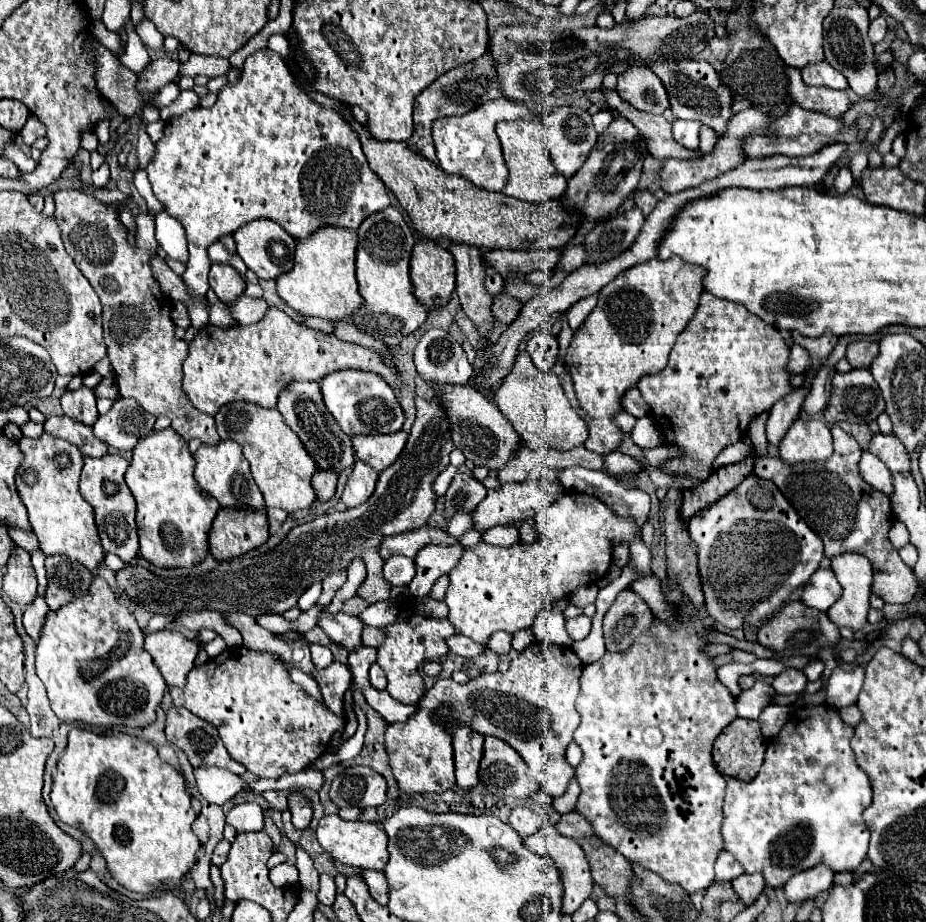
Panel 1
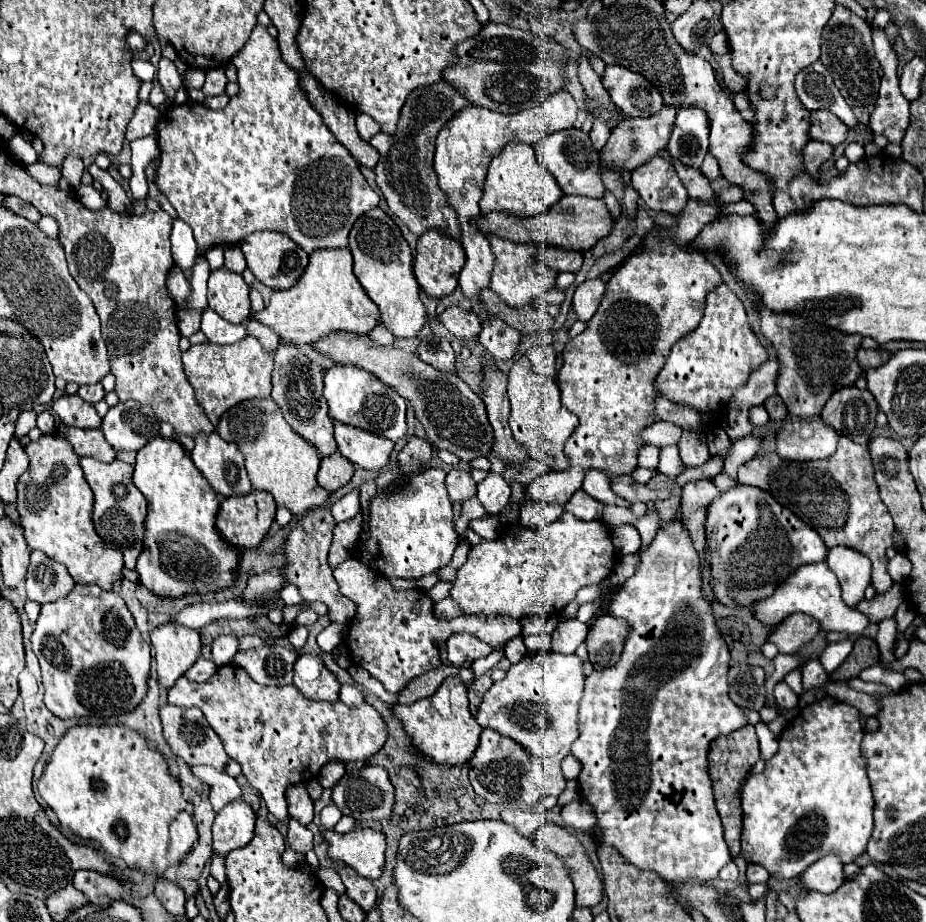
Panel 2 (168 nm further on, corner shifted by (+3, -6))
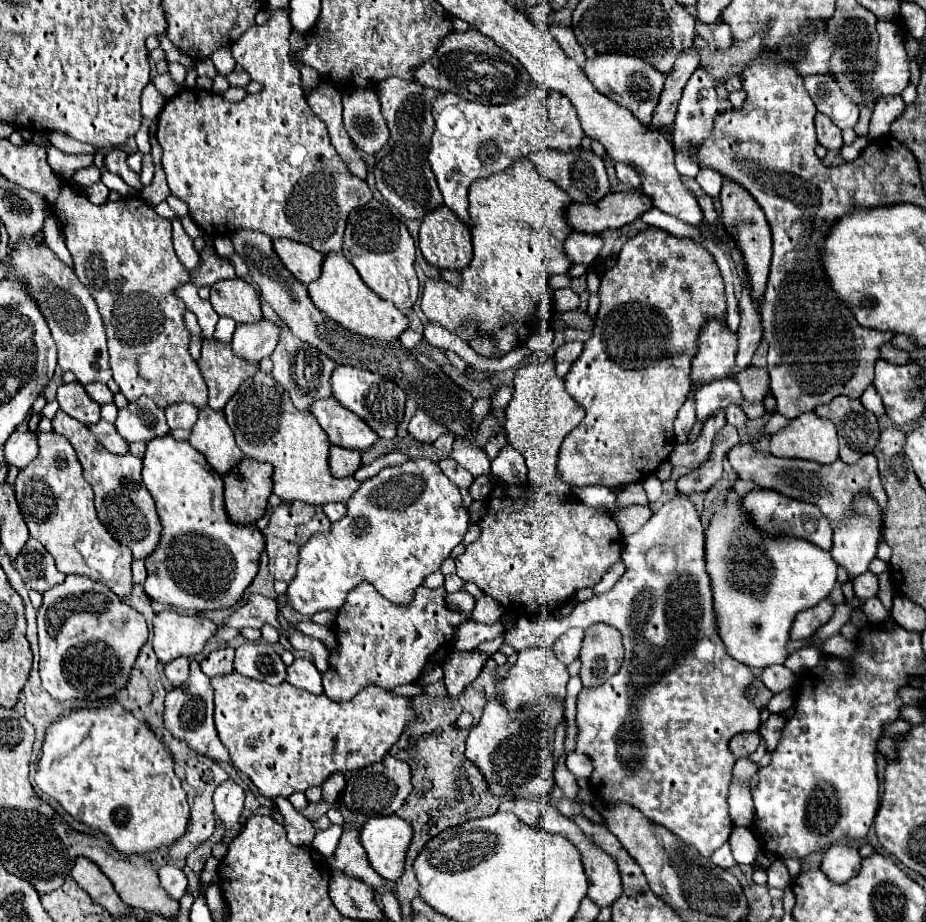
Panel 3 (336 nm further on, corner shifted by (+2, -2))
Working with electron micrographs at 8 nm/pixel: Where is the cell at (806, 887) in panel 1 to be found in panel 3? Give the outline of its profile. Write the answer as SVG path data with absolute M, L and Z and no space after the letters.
M836 843L832 845L824 857L820 869L826 877L830 877L834 883L846 883L860 871L860 855L854 845L848 843Z

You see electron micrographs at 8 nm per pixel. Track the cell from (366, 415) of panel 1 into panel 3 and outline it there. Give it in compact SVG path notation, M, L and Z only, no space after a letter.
M338 365L332 371L332 395L340 405L356 413L364 423L368 423L382 439L396 437L396 429L404 415L404 403L406 403L406 393L396 383L382 379L372 371L364 371L350 365Z

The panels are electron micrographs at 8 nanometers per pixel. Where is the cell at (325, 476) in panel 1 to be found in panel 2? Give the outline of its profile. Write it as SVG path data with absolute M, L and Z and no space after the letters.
M333 453L321 461L321 469L317 473L317 481L327 491L337 491L353 477L355 465L347 461L341 453Z

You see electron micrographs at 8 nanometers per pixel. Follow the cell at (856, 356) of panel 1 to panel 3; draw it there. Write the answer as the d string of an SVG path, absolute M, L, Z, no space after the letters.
M890 343L882 345L882 347L880 347L880 353L882 353L882 355L880 355L882 359L886 359L886 361L890 361L890 363L896 363L896 365L904 365L904 363L910 361L910 355L908 355L906 351L896 349L896 347L892 347Z

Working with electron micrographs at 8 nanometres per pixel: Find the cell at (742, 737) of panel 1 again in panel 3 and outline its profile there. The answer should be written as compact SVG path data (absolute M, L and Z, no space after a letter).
M754 731L754 733L740 733L740 735L734 735L730 739L730 751L736 759L740 757L750 757L756 749L758 749L758 741L760 741L760 735Z

